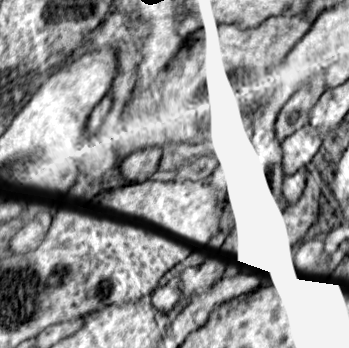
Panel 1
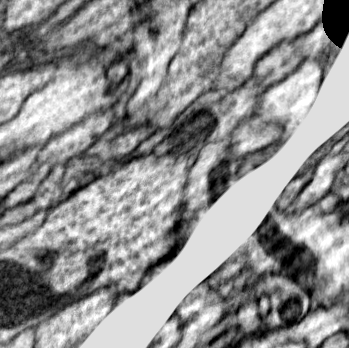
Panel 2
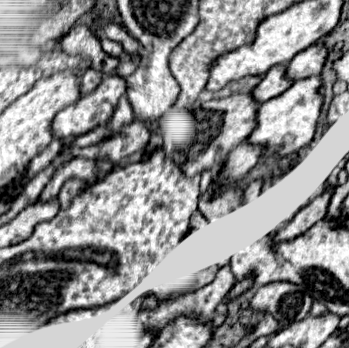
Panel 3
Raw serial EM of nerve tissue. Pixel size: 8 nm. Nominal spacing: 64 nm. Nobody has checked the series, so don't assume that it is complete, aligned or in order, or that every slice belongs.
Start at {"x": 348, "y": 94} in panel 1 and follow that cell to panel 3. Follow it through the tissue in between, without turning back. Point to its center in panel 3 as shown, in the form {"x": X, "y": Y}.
{"x": 287, "y": 123}

